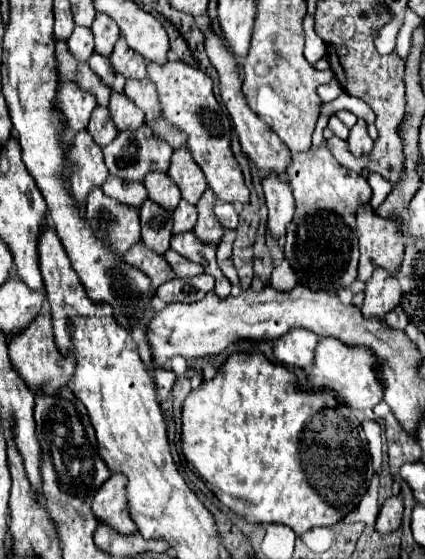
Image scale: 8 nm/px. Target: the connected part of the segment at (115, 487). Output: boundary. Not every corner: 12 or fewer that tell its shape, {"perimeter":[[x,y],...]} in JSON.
{"perimeter":[[124,479],[98,489],[92,515],[122,535],[138,531],[124,511]]}

